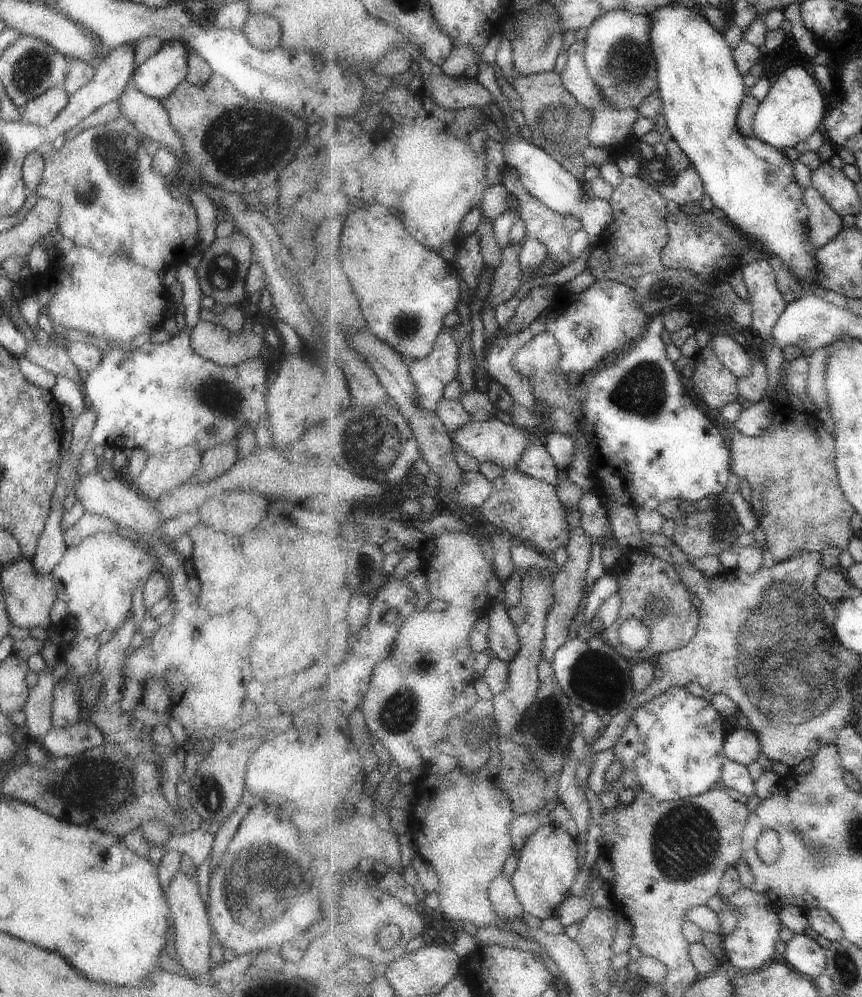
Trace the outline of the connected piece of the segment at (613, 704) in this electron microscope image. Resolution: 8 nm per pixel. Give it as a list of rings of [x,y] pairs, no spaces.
[[[597,632],[593,638],[571,638],[555,654],[552,668],[555,677],[572,704],[585,712],[595,712],[600,716],[615,716],[629,708],[631,700],[637,696],[632,682],[633,661],[625,659],[619,652],[609,646]]]

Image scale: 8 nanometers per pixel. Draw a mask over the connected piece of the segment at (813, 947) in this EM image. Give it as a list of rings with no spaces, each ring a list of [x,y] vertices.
[[[807,934],[794,935],[787,941],[783,957],[787,965],[810,979],[827,974],[826,950]]]

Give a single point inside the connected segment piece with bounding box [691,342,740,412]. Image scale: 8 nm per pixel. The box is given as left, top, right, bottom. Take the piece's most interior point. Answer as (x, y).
(717, 386)

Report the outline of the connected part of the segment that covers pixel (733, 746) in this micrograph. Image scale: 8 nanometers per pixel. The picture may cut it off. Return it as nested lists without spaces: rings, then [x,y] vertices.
[[[741,727],[733,729],[727,736],[725,752],[728,759],[751,766],[762,753],[761,738],[753,729]]]

